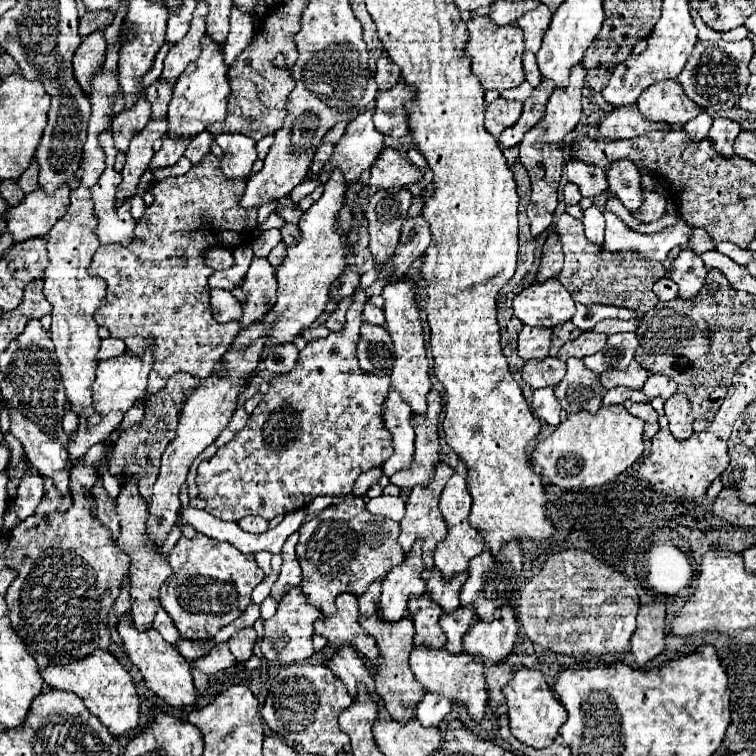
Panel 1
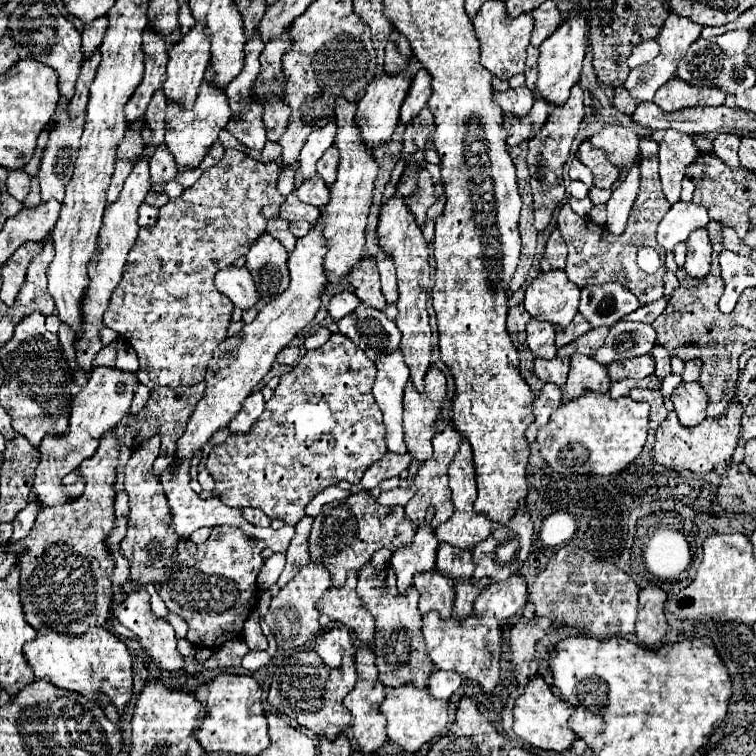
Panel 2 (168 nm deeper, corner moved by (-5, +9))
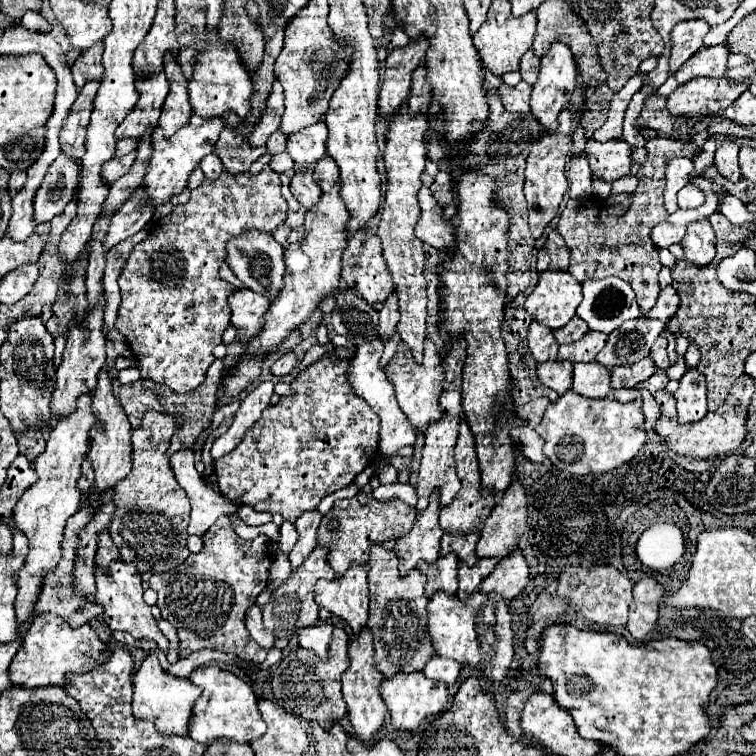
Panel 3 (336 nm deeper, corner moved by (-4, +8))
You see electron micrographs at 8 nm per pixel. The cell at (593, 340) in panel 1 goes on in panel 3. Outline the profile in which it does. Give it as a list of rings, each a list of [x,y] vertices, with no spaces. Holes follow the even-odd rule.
[[[587,332],[581,340],[559,346],[559,358],[569,362],[593,362],[595,356],[605,348],[607,334],[603,332]]]

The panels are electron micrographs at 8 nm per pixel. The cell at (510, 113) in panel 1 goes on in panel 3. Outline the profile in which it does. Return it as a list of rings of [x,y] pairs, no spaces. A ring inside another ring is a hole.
[[[521,80],[517,86],[501,84],[499,86],[499,96],[501,96],[501,102],[503,102],[507,112],[521,112],[521,114],[529,112],[531,86],[527,82]]]

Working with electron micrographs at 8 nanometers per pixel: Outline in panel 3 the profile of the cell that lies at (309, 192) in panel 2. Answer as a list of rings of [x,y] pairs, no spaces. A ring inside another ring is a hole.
[[[305,170],[305,172],[297,172],[293,178],[291,178],[291,194],[305,206],[305,208],[311,208],[317,200],[319,200],[319,186],[315,184],[313,180],[313,174],[311,170]]]

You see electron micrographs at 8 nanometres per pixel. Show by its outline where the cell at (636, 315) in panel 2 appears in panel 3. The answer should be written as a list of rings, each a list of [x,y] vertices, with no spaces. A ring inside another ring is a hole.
[[[667,286],[661,290],[661,296],[657,298],[657,304],[653,306],[653,310],[649,310],[647,318],[657,318],[657,320],[671,320],[677,314],[679,308],[679,296],[673,290],[673,286]]]

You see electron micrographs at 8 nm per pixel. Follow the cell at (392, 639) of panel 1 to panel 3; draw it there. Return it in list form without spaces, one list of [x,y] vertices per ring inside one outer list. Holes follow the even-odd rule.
[[[371,544],[369,558],[369,620],[367,626],[373,634],[375,644],[375,662],[379,672],[389,678],[393,672],[411,672],[423,670],[427,658],[435,654],[429,632],[427,632],[427,602],[425,596],[425,574],[411,570],[407,576],[401,576],[397,570],[397,558],[393,552],[385,550],[381,544]]]

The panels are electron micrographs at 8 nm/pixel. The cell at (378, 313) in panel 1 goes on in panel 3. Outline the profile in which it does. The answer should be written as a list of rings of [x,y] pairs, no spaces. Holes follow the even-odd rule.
[[[369,228],[365,230],[359,230],[355,234],[351,234],[349,238],[349,246],[347,250],[343,252],[343,280],[347,284],[347,288],[361,296],[365,302],[369,302],[371,306],[375,302],[383,302],[391,292],[395,292],[395,286],[393,286],[393,280],[391,280],[391,274],[387,270],[387,264],[381,256],[381,240],[377,234],[373,234]]]

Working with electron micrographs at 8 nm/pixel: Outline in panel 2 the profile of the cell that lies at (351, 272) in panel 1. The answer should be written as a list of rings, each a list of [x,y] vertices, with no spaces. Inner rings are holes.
[[[340,291],[336,293],[332,299],[330,299],[330,305],[328,305],[328,313],[334,321],[340,321],[342,317],[350,315],[362,301],[358,299],[358,295],[354,291]]]

